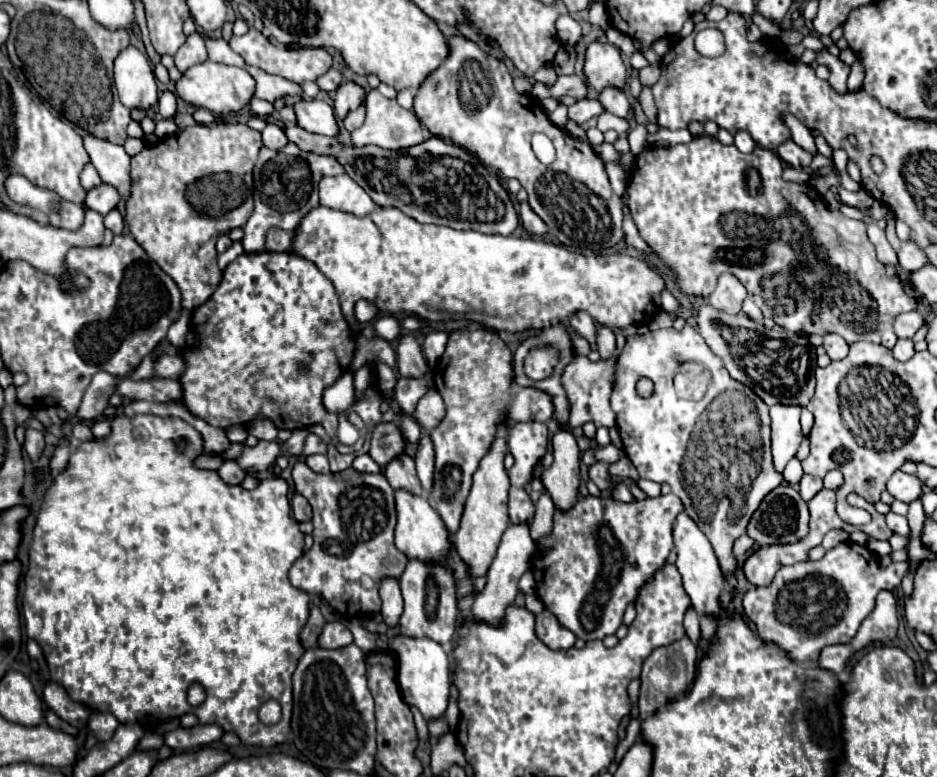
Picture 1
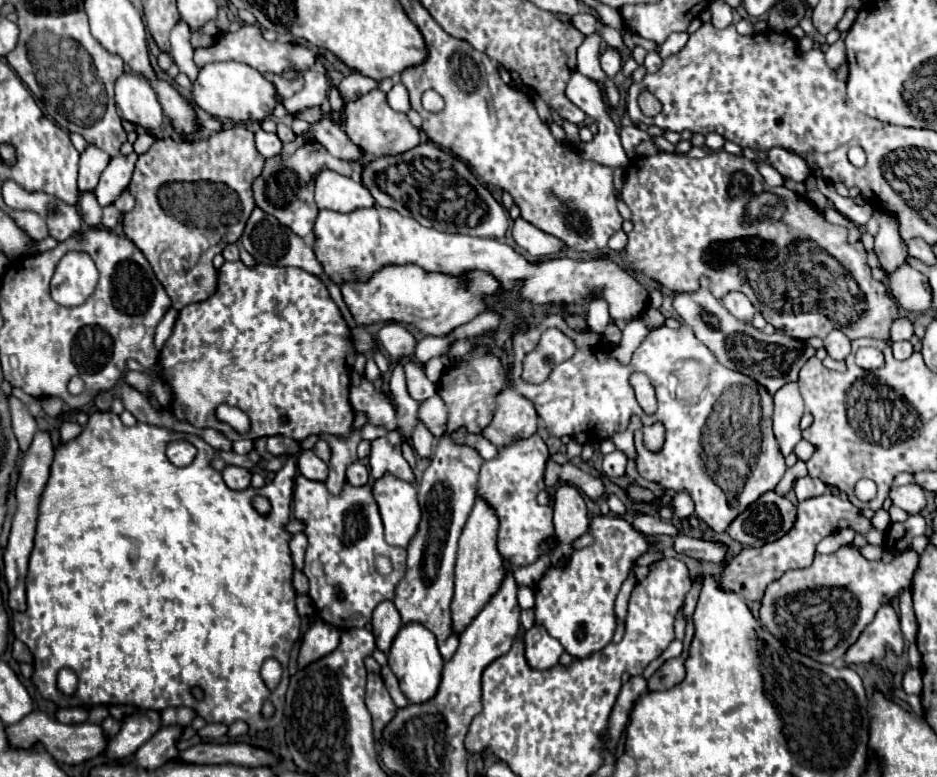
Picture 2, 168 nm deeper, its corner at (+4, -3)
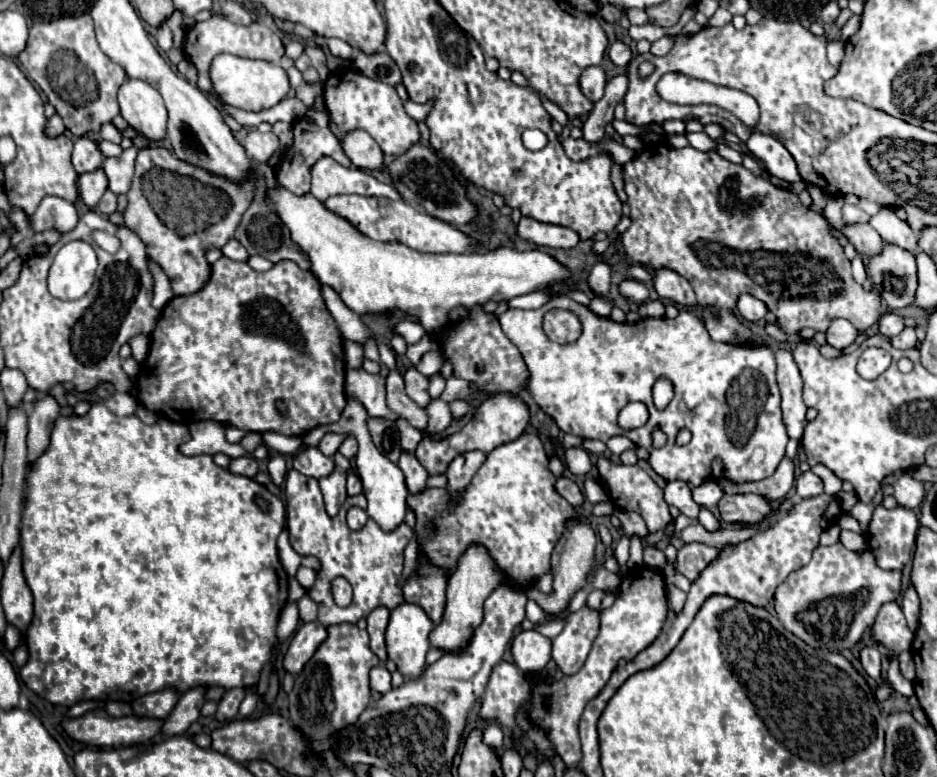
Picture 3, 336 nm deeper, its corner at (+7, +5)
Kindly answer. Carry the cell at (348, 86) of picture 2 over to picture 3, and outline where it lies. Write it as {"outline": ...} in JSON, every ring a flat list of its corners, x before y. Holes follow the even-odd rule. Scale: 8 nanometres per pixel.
{"outline":[[358,51,356,59,354,59,354,67,360,69,360,73,364,73,366,77,372,77,386,85,394,87,394,85,402,83,400,69,386,51,378,51,378,53,370,53,370,55,364,51]]}

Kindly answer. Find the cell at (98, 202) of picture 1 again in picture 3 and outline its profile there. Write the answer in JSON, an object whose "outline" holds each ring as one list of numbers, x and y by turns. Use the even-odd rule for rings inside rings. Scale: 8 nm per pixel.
{"outline":[[136,147,124,149,120,157,108,157,104,159,104,171,108,175,110,181,110,189,120,195,120,193,128,193,130,185,132,185,132,175,134,175,134,159,136,159]]}

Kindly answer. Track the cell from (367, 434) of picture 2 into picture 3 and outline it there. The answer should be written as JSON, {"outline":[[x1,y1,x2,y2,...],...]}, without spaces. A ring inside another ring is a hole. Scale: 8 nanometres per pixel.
{"outline":[[328,433,328,435,324,435,322,437,322,441,320,441,320,445,318,445,318,449,324,453,324,455,328,455,328,457,332,457,336,451,338,451,338,447,340,447,340,443,346,439,346,435,336,435,336,433]]}

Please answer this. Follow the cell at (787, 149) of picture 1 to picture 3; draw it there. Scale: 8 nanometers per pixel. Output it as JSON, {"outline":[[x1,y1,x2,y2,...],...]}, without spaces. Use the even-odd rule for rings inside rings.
{"outline":[[754,131,750,135,750,139,746,141,746,149,752,157,756,157,764,165,764,169,770,175,774,175,782,181,788,181,788,183,798,183,800,181,800,173,796,169,794,157,772,135,764,135,764,133]]}

